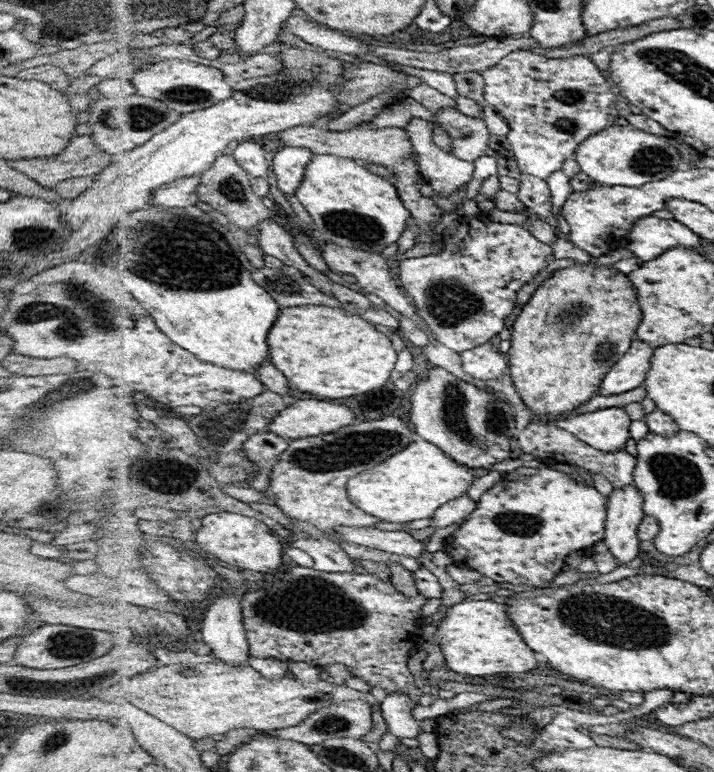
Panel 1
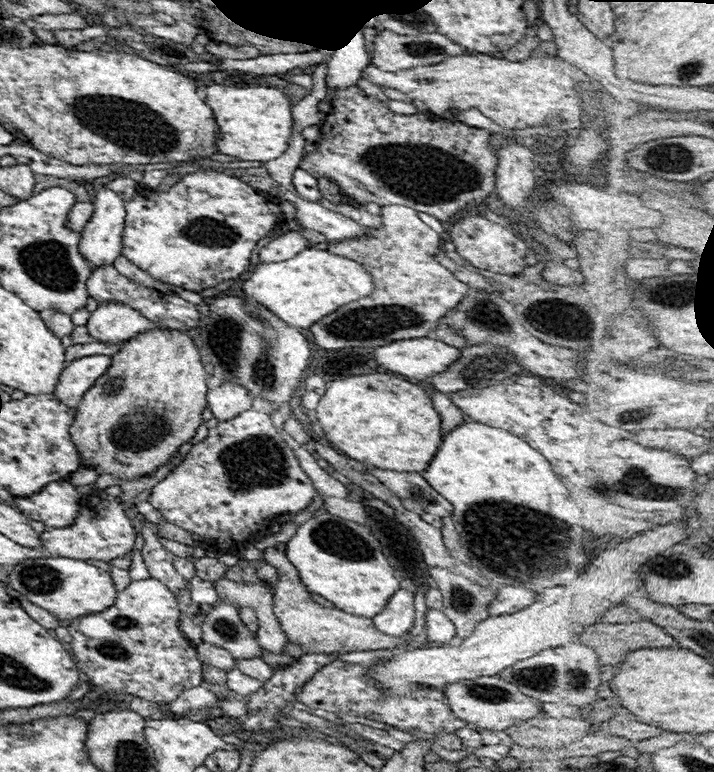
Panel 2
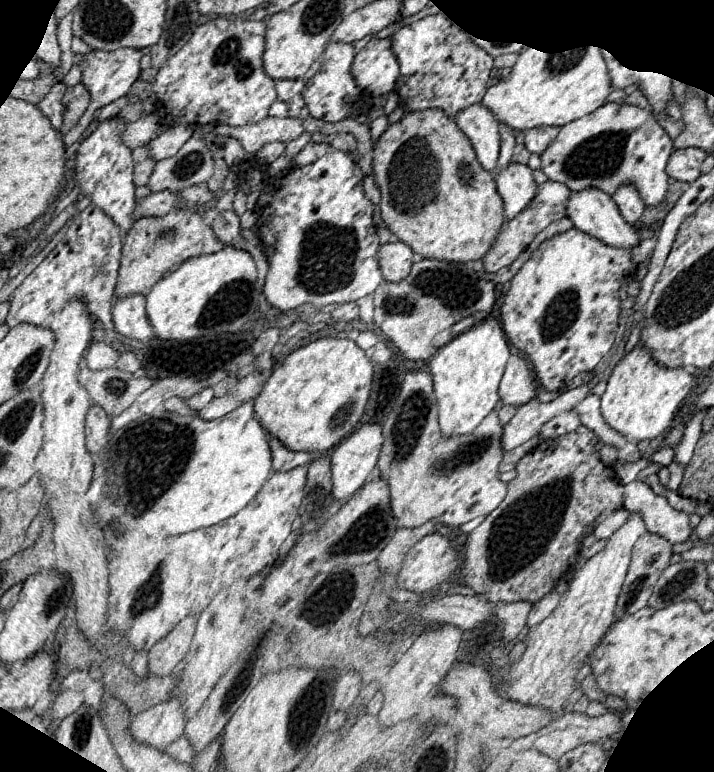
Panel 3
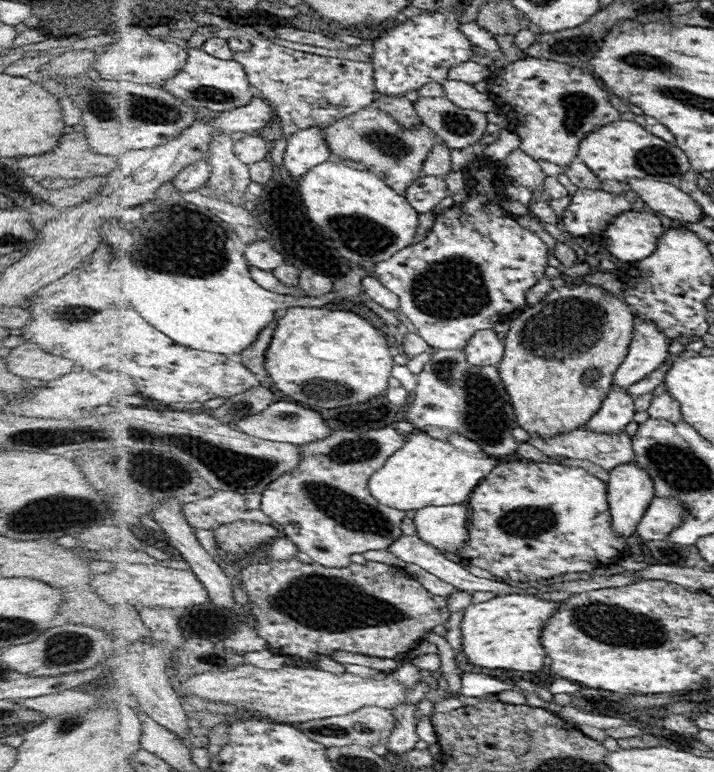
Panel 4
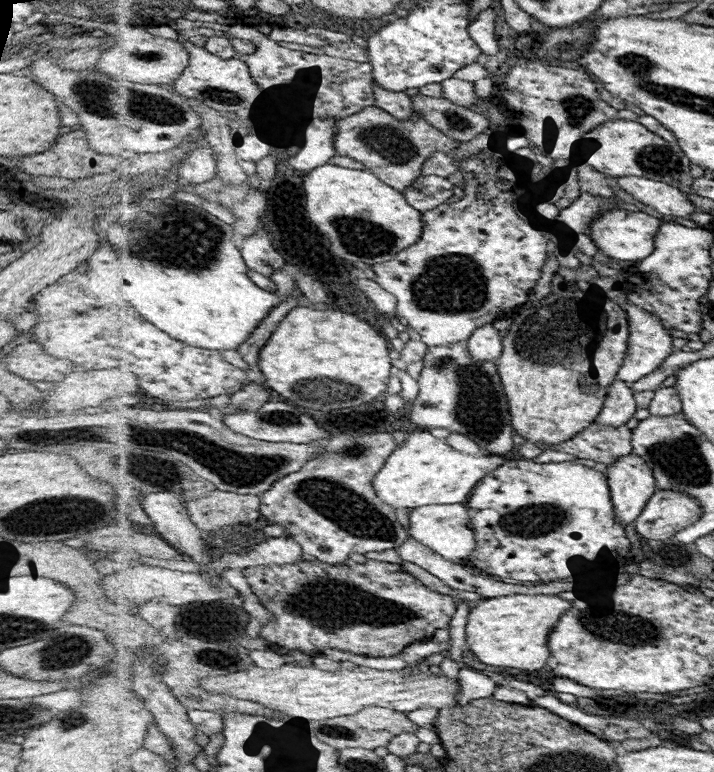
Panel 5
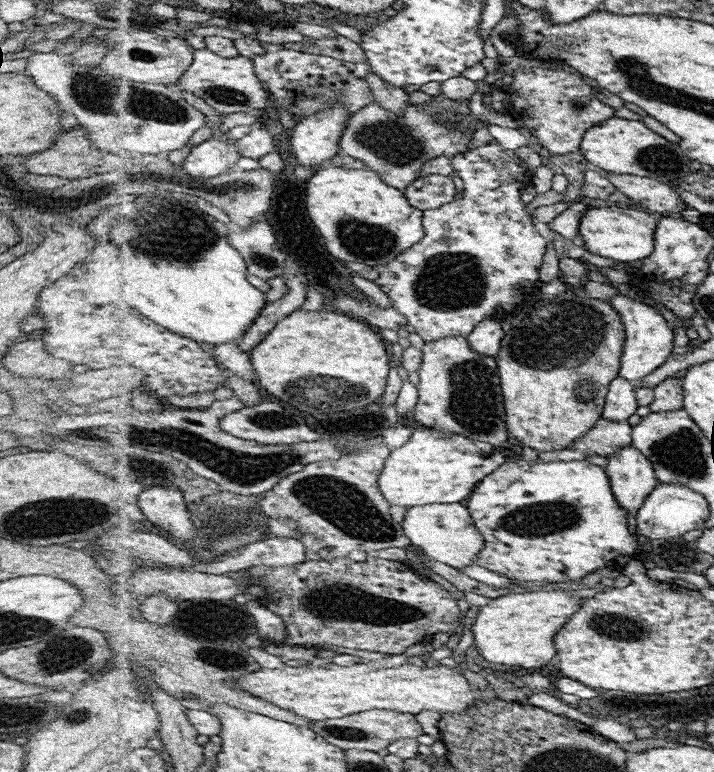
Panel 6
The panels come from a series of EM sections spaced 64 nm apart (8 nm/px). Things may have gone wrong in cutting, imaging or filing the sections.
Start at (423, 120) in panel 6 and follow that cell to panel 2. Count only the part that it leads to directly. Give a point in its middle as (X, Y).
(317, 629)

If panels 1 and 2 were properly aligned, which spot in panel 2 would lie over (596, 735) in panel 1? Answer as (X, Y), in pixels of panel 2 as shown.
(156, 14)

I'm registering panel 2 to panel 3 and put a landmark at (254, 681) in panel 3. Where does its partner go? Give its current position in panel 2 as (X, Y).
(668, 353)

